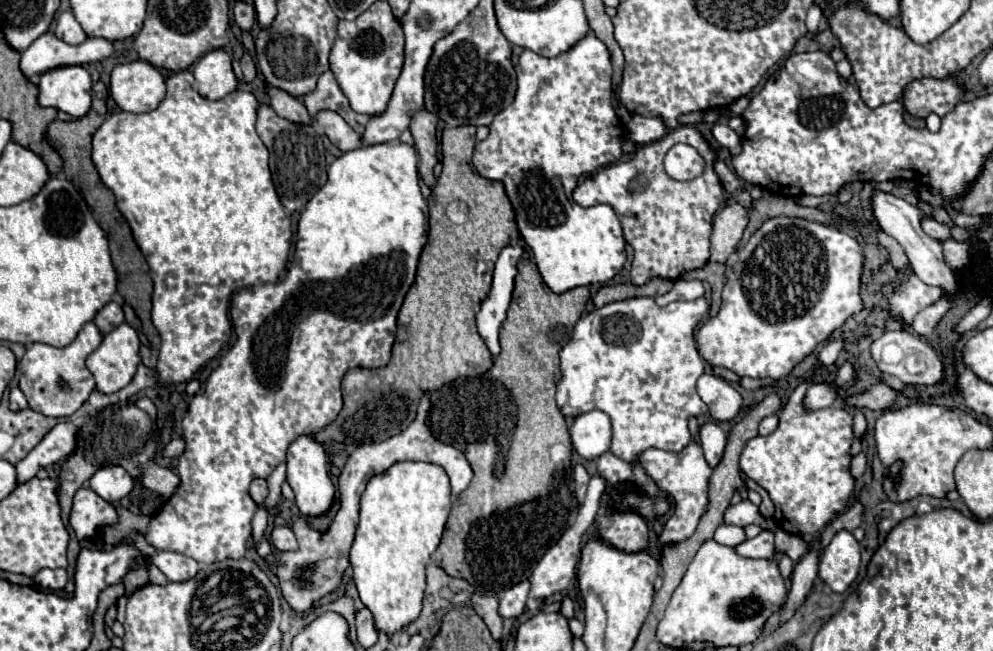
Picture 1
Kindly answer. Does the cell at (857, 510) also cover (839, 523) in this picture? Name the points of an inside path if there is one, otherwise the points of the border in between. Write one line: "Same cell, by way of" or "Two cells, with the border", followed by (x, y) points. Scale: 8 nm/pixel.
Same cell, by way of (847, 518)

